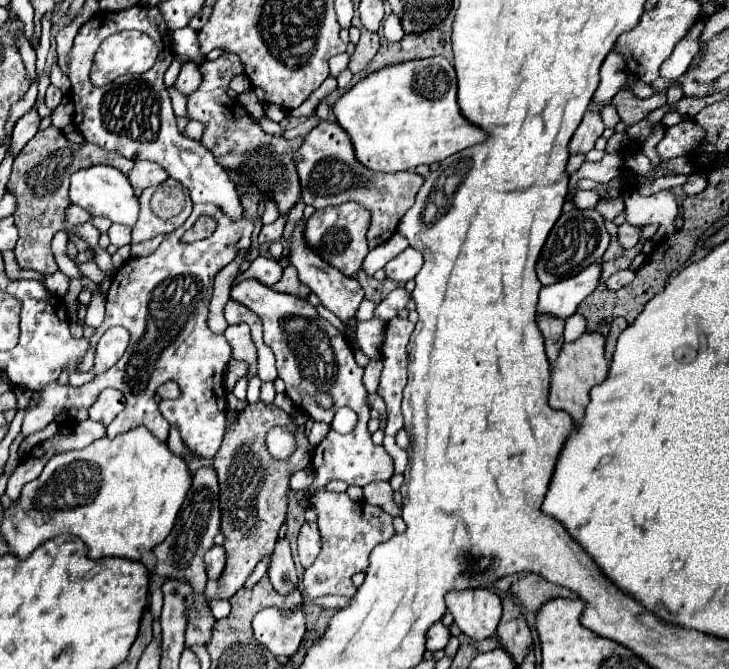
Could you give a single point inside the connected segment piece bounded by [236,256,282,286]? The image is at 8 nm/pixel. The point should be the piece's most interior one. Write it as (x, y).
(267, 270)

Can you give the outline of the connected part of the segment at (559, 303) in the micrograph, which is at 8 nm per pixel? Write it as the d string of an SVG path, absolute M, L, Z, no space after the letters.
M590 264L578 276L572 276L570 280L562 280L552 286L544 286L540 290L540 300L538 300L538 312L558 316L558 318L568 318L576 312L578 304L594 292L598 286L602 272L602 264Z

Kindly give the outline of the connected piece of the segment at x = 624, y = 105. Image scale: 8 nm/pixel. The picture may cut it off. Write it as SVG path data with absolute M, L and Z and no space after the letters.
M618 92L612 98L612 104L618 108L622 122L626 126L630 126L630 124L636 124L636 122L644 120L652 110L664 106L666 104L666 94L654 94L652 98L642 100L642 98L636 98L632 92Z

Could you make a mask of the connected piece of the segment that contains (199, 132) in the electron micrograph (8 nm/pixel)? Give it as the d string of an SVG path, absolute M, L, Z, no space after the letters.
M189 120L183 134L189 138L200 140L203 135L204 128L204 125L199 121Z

